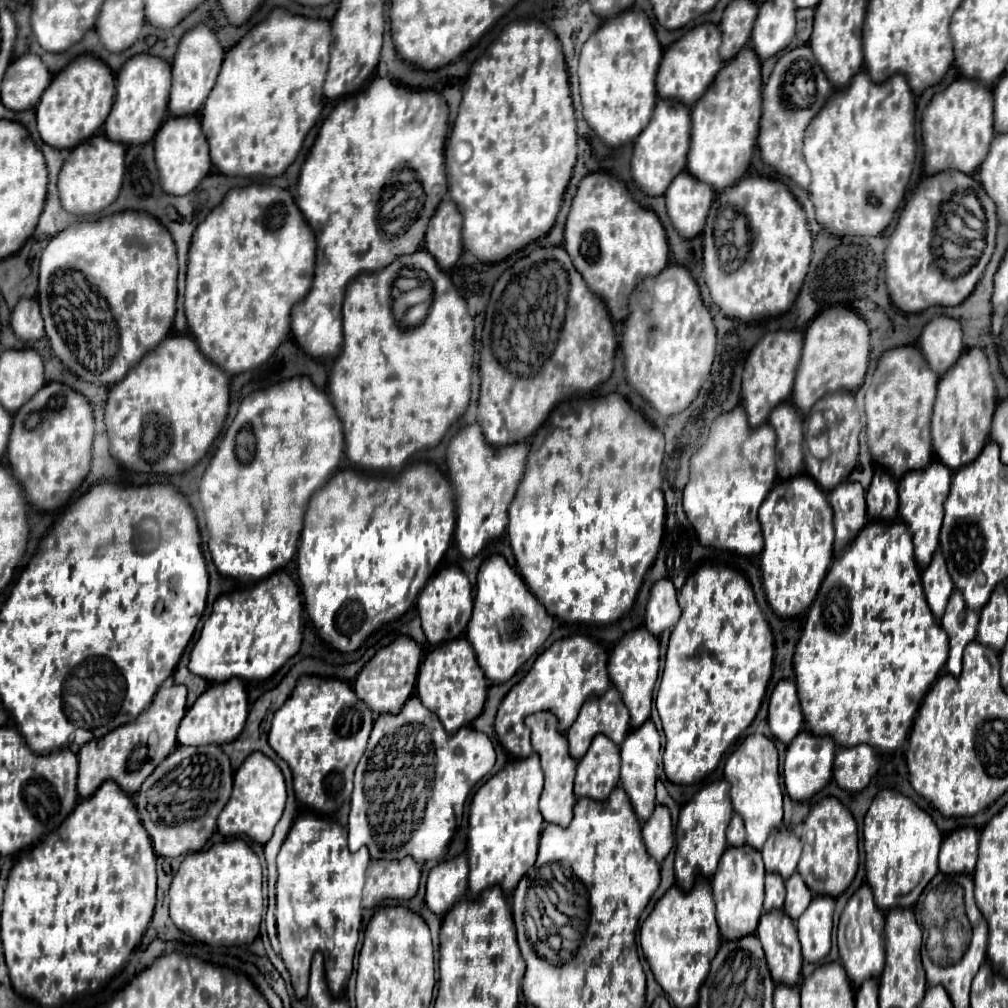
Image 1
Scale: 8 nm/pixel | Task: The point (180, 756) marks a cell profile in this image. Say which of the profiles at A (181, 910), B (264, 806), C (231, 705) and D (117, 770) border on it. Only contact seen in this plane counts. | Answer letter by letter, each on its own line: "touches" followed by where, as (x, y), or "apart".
A: touches (193, 852)
B: touches (226, 802)
C: touches (199, 745)
D: touches (154, 769)

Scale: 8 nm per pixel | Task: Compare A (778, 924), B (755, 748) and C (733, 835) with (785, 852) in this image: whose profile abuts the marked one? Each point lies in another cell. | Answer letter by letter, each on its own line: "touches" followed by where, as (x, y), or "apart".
A: apart
B: touches (769, 836)
C: apart

